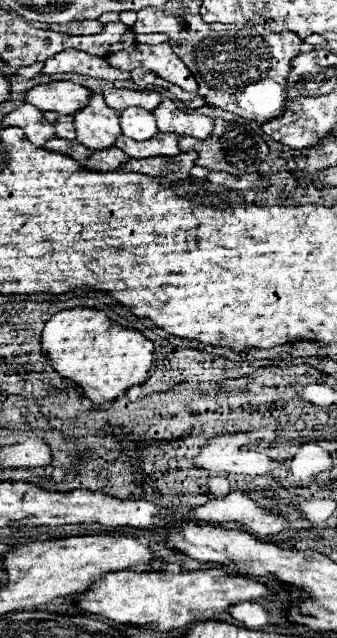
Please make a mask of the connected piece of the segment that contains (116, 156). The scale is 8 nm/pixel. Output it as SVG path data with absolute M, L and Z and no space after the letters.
M108 147L106 151L94 151L84 161L84 165L94 171L114 171L114 169L120 169L120 165L126 159L128 159L128 155L124 151L120 151L118 147Z

